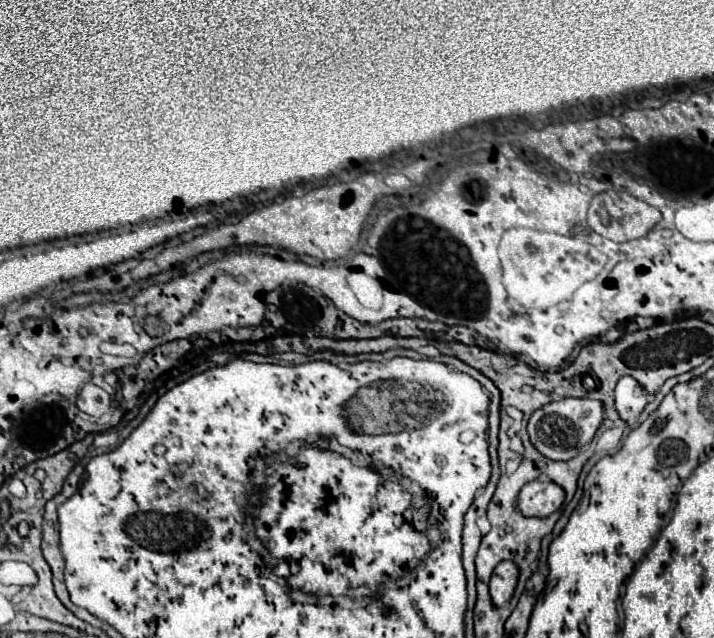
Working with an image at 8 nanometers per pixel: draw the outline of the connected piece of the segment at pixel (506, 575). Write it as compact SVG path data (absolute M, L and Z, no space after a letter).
M500 562L494 568L490 578L490 598L496 608L504 606L510 600L516 588L516 580L518 580L518 568L514 562Z

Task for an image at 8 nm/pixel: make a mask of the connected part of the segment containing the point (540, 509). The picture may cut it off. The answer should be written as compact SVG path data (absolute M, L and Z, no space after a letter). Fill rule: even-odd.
M532 480L518 494L518 510L524 516L544 518L556 512L564 502L564 490L550 480Z

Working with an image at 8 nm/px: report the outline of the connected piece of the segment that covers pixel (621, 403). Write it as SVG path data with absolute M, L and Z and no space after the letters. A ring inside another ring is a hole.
M622 376L622 380L618 380L614 388L614 406L624 422L638 418L646 402L646 390L632 376Z

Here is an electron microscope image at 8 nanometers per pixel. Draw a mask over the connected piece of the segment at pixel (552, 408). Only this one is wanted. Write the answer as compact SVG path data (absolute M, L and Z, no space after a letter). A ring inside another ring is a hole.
M562 398L550 402L532 412L528 420L528 436L532 446L550 460L570 460L580 452L580 446L590 442L604 420L604 406L598 400L590 398Z

